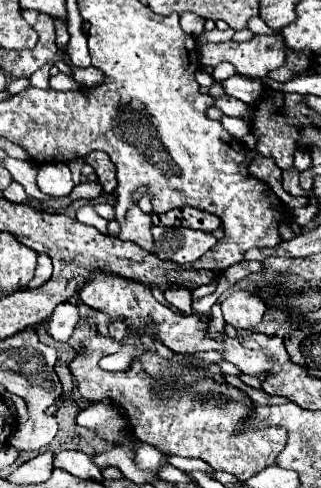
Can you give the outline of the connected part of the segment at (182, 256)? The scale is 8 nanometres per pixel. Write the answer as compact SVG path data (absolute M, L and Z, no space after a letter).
M152 227L154 247L152 253L160 259L174 261L174 263L194 263L206 251L216 245L216 237L212 233L188 229L188 227Z

